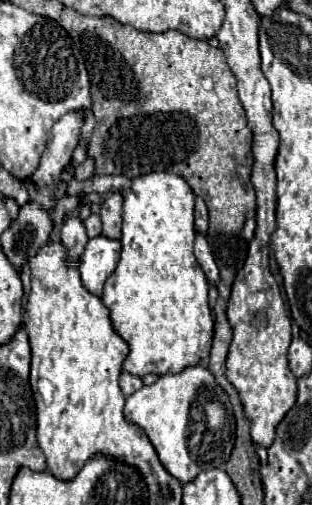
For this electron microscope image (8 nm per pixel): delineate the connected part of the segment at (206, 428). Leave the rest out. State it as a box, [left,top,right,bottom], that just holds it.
[125,366,235,482]

